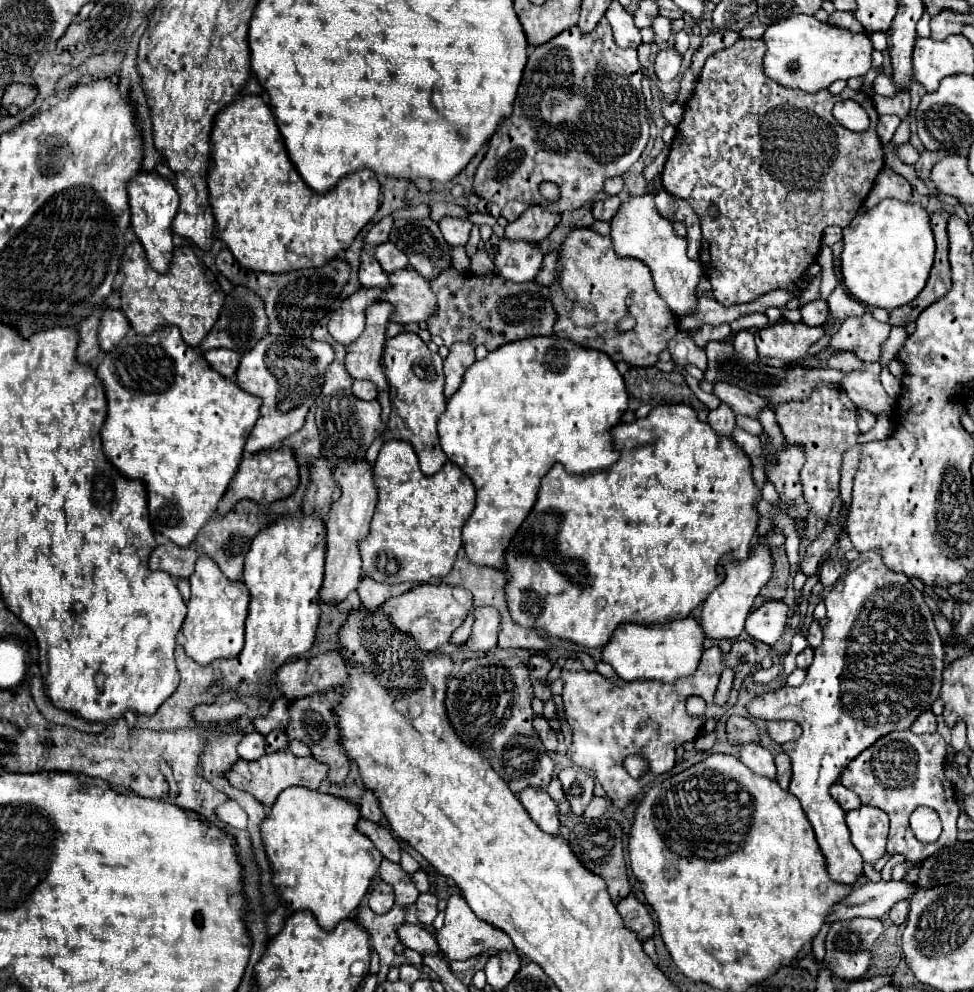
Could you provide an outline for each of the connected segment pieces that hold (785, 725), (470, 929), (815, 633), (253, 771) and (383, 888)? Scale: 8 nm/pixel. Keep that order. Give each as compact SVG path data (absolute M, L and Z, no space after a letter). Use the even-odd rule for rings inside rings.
M769 722L767 732L777 744L795 742L801 736L801 726L797 722Z
M453 894L447 900L447 910L445 910L445 926L435 934L443 954L447 960L465 960L477 954L485 954L489 950L501 952L501 950L515 950L511 938L503 932L497 930L495 926L489 926L489 922L481 922L471 910L469 904L465 902L465 898L461 894Z
M813 620L811 626L809 626L809 632L807 632L807 642L809 642L811 648L817 648L817 646L821 646L821 640L823 640L821 626L819 626L817 620Z
M279 750L273 754L265 754L259 760L253 762L245 762L239 760L229 772L227 772L227 780L243 792L253 794L267 810L273 806L273 802L277 800L277 796L289 788L289 786L305 786L311 790L317 790L319 784L327 778L329 766L325 766L323 762L315 762L313 756L305 756L305 758L297 758L293 756L289 750Z
M379 884L373 888L371 898L369 898L369 906L377 912L377 914L385 914L389 912L389 908L395 902L395 892L389 884Z

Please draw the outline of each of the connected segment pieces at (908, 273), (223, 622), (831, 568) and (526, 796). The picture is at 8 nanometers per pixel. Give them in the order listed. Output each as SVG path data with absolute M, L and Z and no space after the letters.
M881 200L863 216L843 228L841 276L853 298L869 308L893 310L917 298L925 288L929 270L935 262L935 240L929 224L929 212L921 204L901 200Z
M201 556L197 560L195 572L189 578L191 582L191 598L187 602L187 618L183 622L183 648L185 652L199 664L209 664L219 658L233 658L237 656L237 650L243 648L243 634L245 634L245 620L249 614L249 600L251 594L247 586L237 580L229 580L219 570L217 562L213 562L209 556Z
M837 556L831 558L831 560L827 560L827 562L823 564L823 568L821 568L819 582L821 582L825 588L833 586L833 584L837 582L837 578L841 576L841 570L843 570L843 562L841 562Z
M527 788L519 794L521 804L529 812L531 820L547 834L559 836L561 822L559 822L559 812L553 802L553 798L543 790L543 788Z

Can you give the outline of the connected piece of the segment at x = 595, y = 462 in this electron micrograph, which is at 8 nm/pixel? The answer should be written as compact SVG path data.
M541 336L507 342L491 350L483 360L473 362L463 376L463 384L449 398L447 410L439 418L441 448L477 488L477 504L463 526L463 546L475 564L503 570L503 552L535 504L539 482L547 470L559 462L567 472L583 474L603 470L617 462L609 430L627 410L627 388L615 362L599 350L581 350L565 338Z

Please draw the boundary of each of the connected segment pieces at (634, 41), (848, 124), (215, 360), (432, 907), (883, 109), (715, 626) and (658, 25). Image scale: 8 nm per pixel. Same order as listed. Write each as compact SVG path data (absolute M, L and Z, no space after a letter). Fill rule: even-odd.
M611 2L607 8L607 20L613 28L613 38L623 48L637 48L641 44L641 30L633 22L633 14L627 12L619 2Z
M841 100L833 108L833 116L849 130L865 132L869 128L869 116L865 114L863 106L853 100Z
M217 348L217 350L207 350L205 352L205 360L225 378L233 378L239 366L241 356L235 350L225 350L225 348Z
M431 892L427 894L419 894L415 906L417 906L417 918L421 924L431 924L434 921L435 916L438 914L438 897Z
M905 90L905 92L893 97L883 97L875 94L873 102L875 102L875 108L877 108L879 114L899 114L903 118L909 112L911 96L909 96L909 90Z
M759 542L751 546L747 560L733 560L725 568L725 578L723 582L707 596L703 604L703 614L701 614L701 628L707 634L707 638L737 638L745 626L745 620L751 612L751 606L755 602L755 596L759 590L769 582L773 574L773 558L771 558L771 546Z
M659 16L659 18L653 22L653 30L655 30L655 34L657 34L661 40L669 40L669 38L671 38L671 20Z

